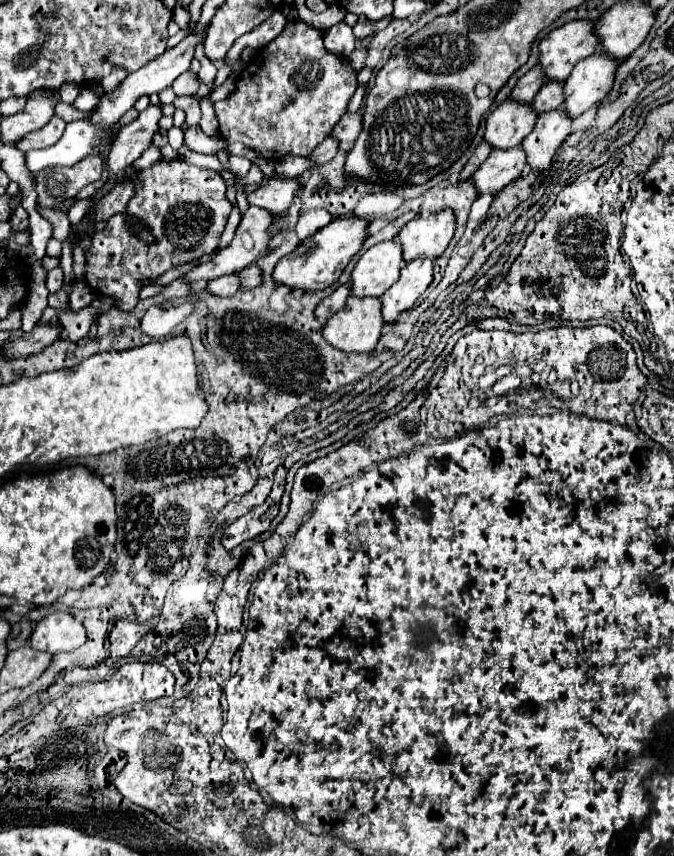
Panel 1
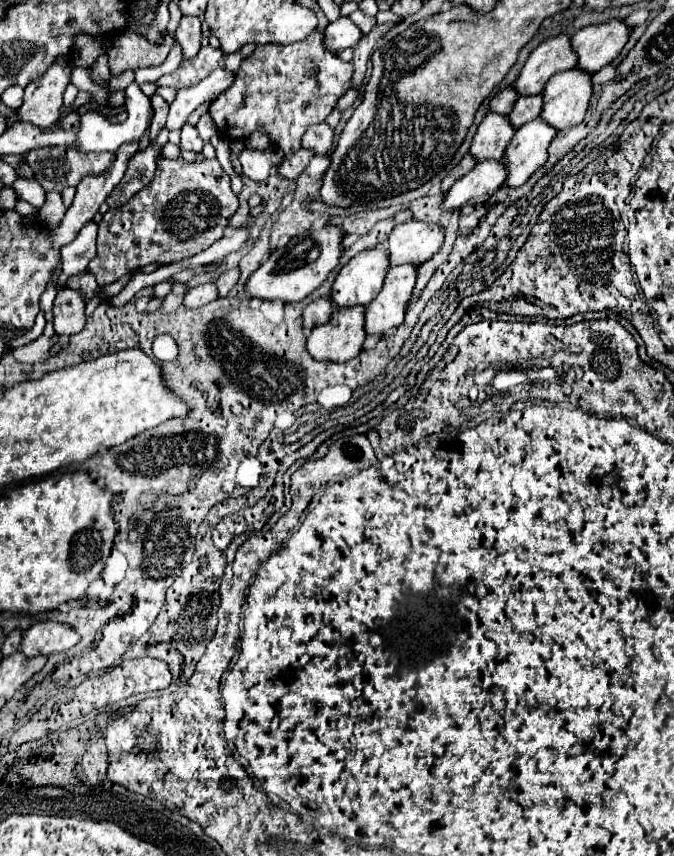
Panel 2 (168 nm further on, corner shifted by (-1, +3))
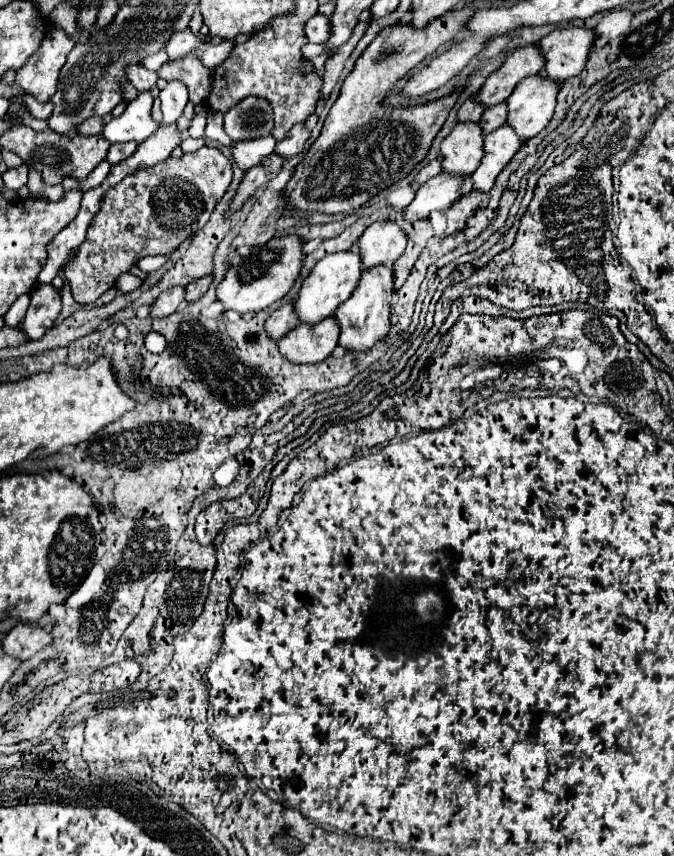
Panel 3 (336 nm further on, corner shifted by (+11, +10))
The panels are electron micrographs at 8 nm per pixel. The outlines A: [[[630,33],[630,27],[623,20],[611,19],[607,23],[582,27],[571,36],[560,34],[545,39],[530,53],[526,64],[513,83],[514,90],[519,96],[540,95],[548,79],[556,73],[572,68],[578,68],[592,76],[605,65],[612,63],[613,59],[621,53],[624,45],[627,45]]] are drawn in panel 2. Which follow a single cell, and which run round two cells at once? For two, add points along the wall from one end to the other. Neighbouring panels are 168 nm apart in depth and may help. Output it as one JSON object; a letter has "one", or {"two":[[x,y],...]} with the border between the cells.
{"A":{"two":[[571,36],[569,43],[576,56],[576,67]]}}

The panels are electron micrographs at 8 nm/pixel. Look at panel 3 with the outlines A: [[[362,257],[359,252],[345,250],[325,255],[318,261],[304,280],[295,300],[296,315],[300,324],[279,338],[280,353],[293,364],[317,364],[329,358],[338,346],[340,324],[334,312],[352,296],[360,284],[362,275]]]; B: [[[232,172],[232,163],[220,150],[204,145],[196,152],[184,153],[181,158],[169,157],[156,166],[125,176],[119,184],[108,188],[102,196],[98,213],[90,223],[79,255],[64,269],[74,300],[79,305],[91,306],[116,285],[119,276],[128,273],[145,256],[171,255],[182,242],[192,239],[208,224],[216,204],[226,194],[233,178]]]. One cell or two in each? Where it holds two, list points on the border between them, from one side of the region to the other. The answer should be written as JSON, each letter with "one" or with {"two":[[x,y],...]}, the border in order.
{"A":{"two":[[333,315],[329,315],[315,323],[300,323]]},"B":"one"}

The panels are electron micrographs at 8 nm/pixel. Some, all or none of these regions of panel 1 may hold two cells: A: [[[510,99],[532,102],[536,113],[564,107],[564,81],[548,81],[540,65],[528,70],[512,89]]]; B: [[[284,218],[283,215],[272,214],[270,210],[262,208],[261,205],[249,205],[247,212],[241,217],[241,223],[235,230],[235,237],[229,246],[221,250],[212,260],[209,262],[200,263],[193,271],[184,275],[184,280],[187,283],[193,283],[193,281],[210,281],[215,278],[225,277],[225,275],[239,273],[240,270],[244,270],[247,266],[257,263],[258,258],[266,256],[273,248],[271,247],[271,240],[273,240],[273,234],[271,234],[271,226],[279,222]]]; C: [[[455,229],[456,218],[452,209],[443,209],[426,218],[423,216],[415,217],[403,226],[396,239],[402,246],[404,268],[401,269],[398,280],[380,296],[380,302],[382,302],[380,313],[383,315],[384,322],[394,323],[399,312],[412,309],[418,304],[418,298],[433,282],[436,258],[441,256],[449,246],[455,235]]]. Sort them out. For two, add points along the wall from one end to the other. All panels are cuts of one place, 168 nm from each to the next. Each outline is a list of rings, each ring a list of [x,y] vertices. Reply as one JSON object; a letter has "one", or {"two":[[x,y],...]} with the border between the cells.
{"A":{"two":[[548,81],[536,92],[532,101]]},"B":"one","C":{"two":[[435,259],[430,255],[424,254],[418,255],[404,263]]}}

